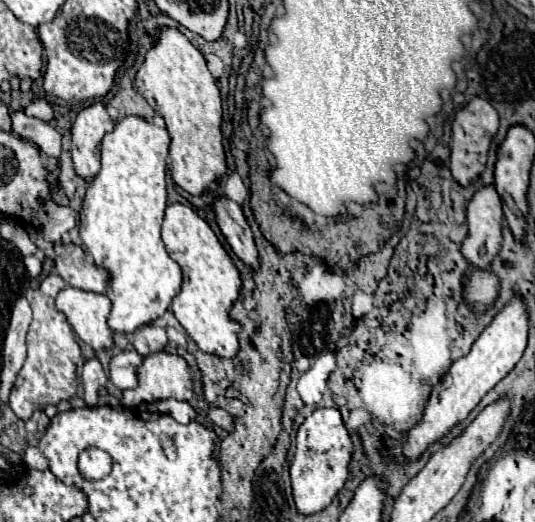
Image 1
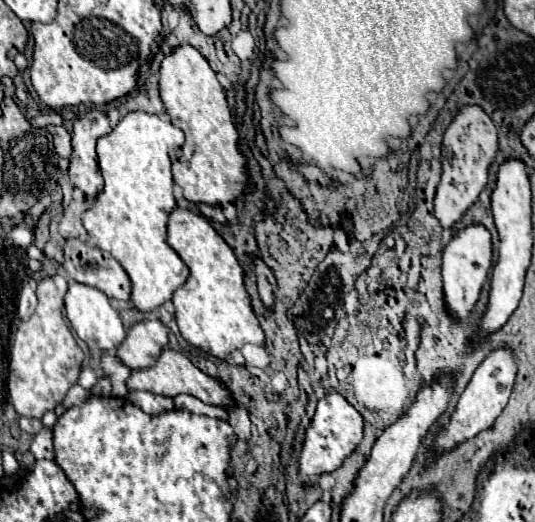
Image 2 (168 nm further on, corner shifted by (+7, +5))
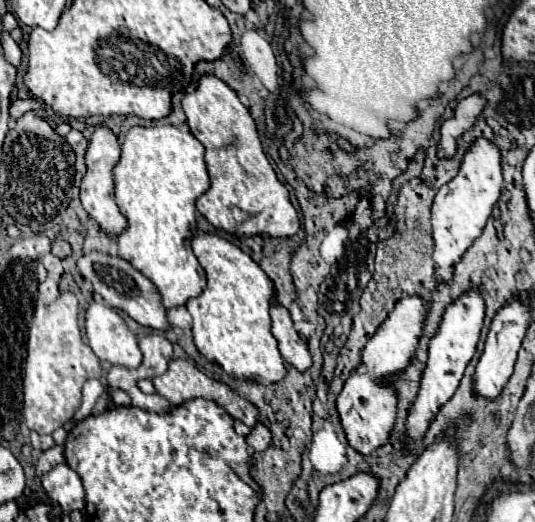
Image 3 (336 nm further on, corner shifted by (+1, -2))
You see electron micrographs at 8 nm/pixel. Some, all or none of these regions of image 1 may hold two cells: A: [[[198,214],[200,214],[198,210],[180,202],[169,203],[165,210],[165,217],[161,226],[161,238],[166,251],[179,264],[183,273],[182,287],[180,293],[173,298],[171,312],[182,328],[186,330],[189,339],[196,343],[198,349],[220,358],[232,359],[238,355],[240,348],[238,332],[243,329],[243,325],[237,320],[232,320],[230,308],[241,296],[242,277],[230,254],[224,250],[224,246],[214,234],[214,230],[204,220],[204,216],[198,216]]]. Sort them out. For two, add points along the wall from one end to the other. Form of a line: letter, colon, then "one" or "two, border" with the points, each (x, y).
A: one

